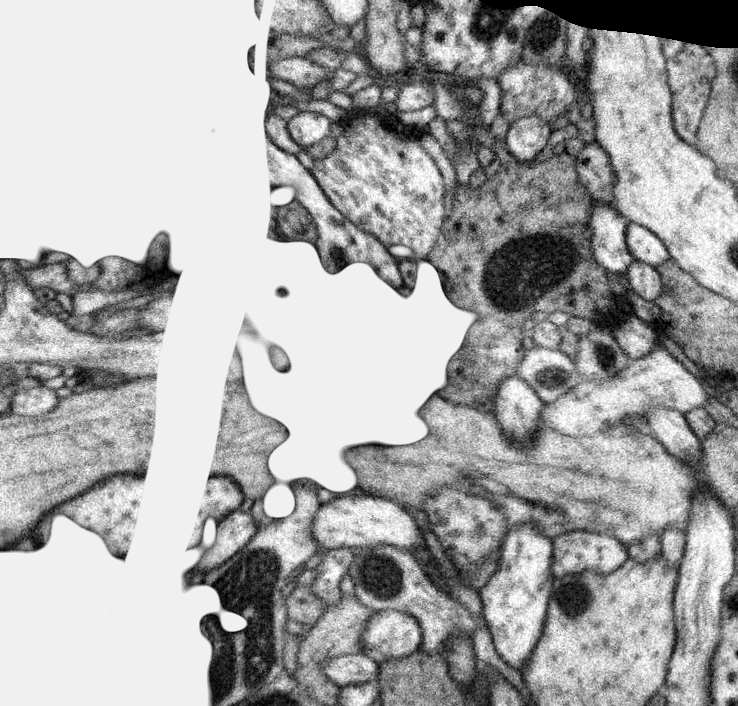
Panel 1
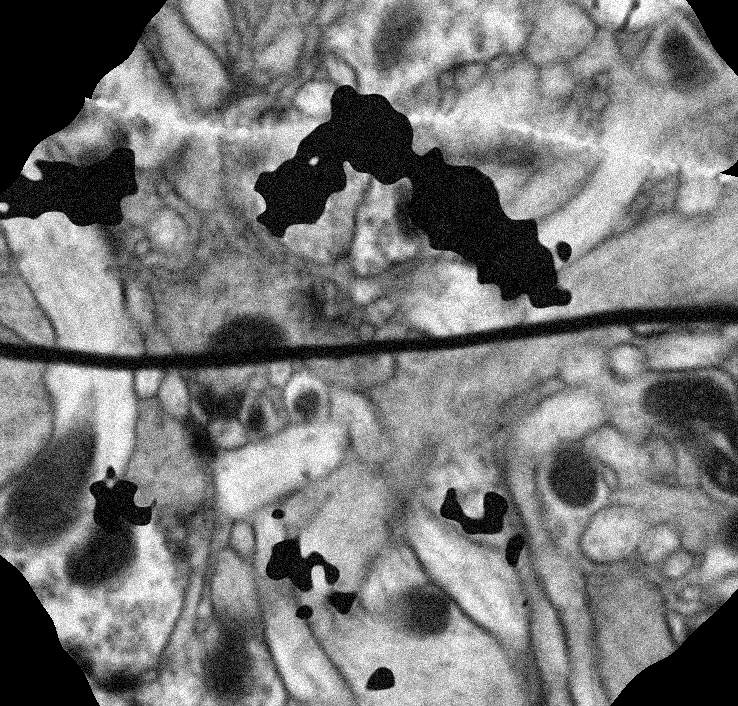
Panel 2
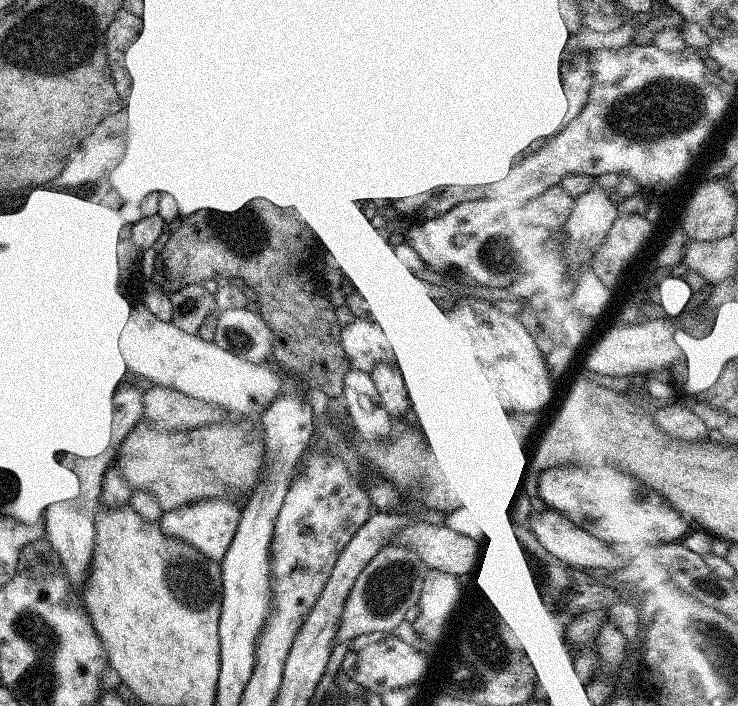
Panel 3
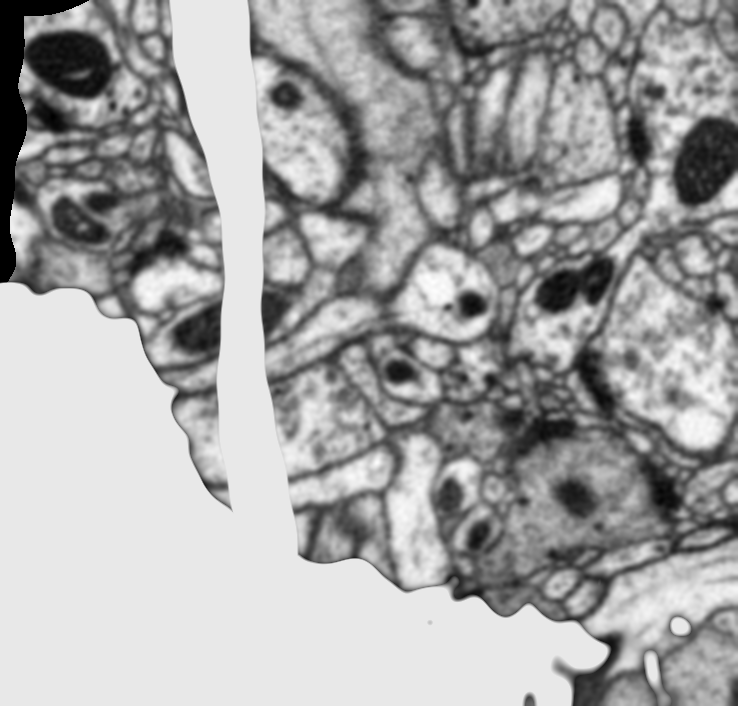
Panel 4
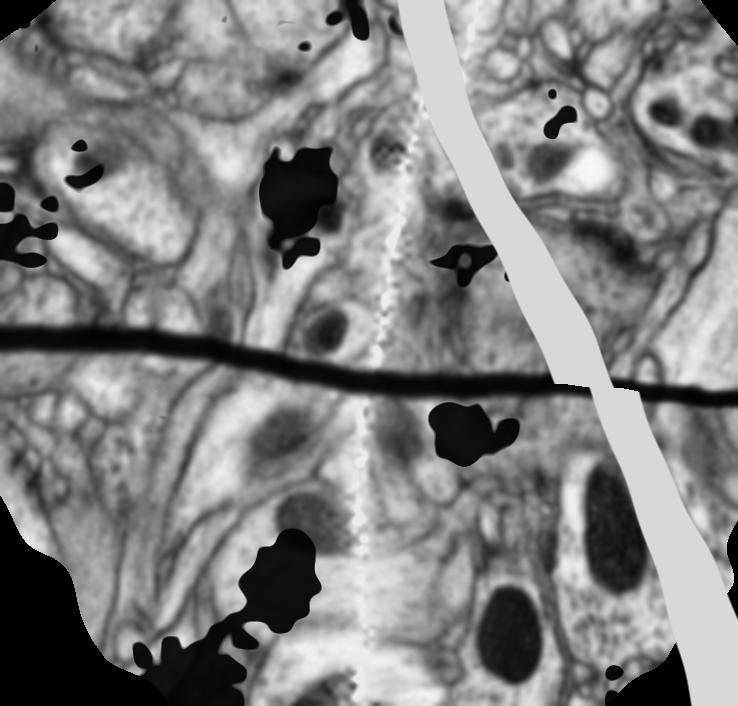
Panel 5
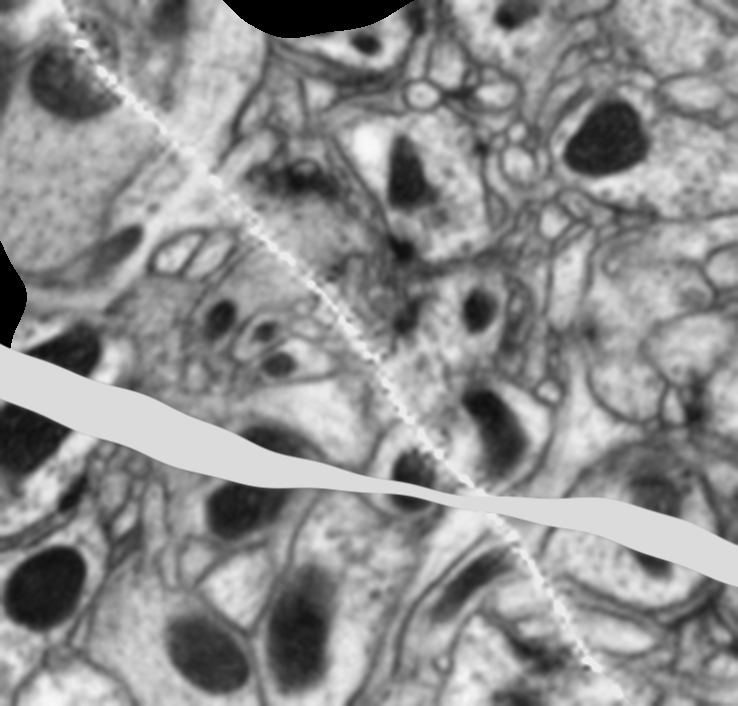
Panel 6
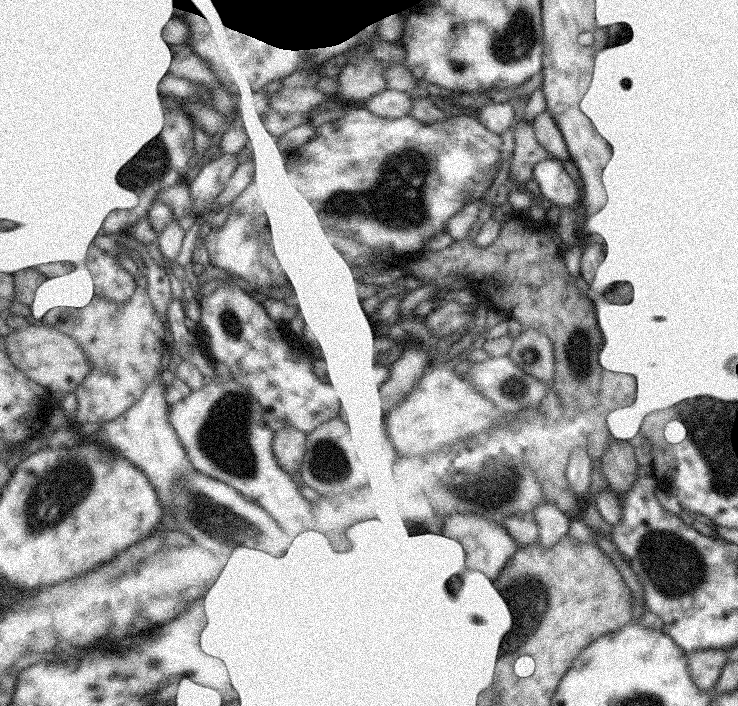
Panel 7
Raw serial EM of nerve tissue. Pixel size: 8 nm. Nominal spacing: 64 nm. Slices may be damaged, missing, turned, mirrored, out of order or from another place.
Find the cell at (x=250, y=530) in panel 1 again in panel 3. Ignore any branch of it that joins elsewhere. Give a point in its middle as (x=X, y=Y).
(x=568, y=543)

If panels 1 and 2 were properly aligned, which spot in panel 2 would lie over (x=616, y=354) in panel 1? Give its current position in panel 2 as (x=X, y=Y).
(x=251, y=430)

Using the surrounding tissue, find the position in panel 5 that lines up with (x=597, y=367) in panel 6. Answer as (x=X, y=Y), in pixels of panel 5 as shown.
(x=256, y=95)

